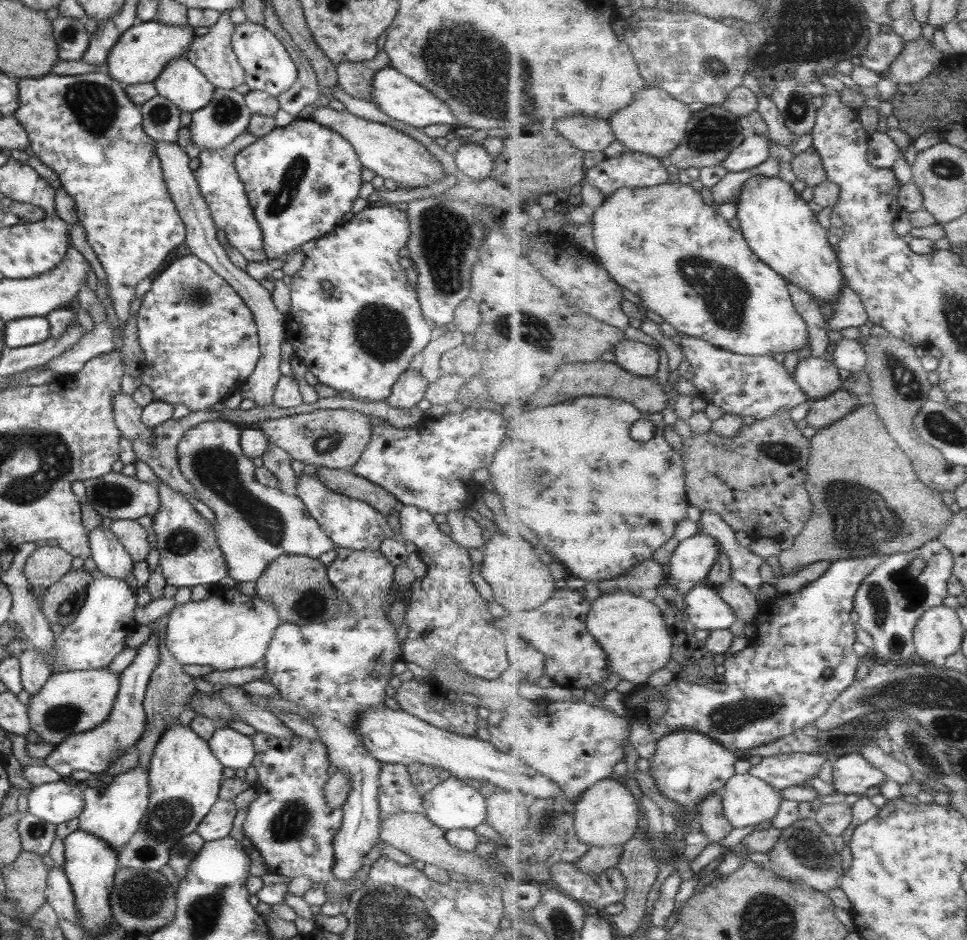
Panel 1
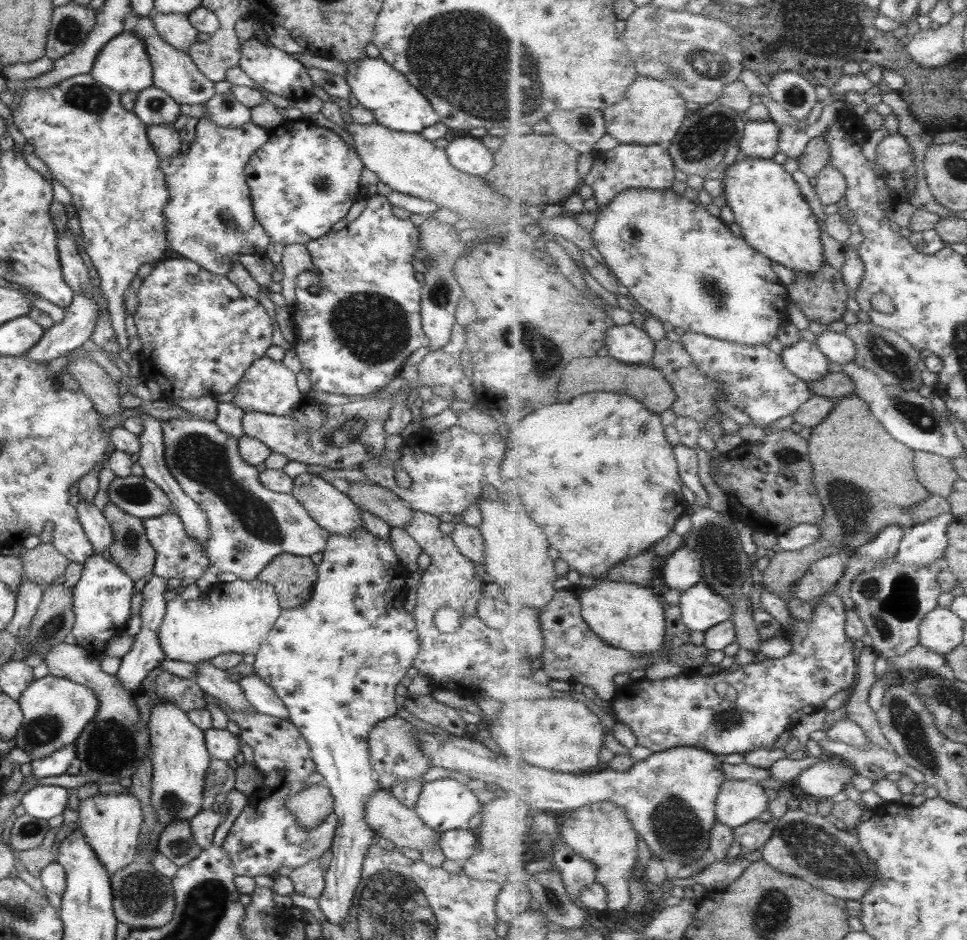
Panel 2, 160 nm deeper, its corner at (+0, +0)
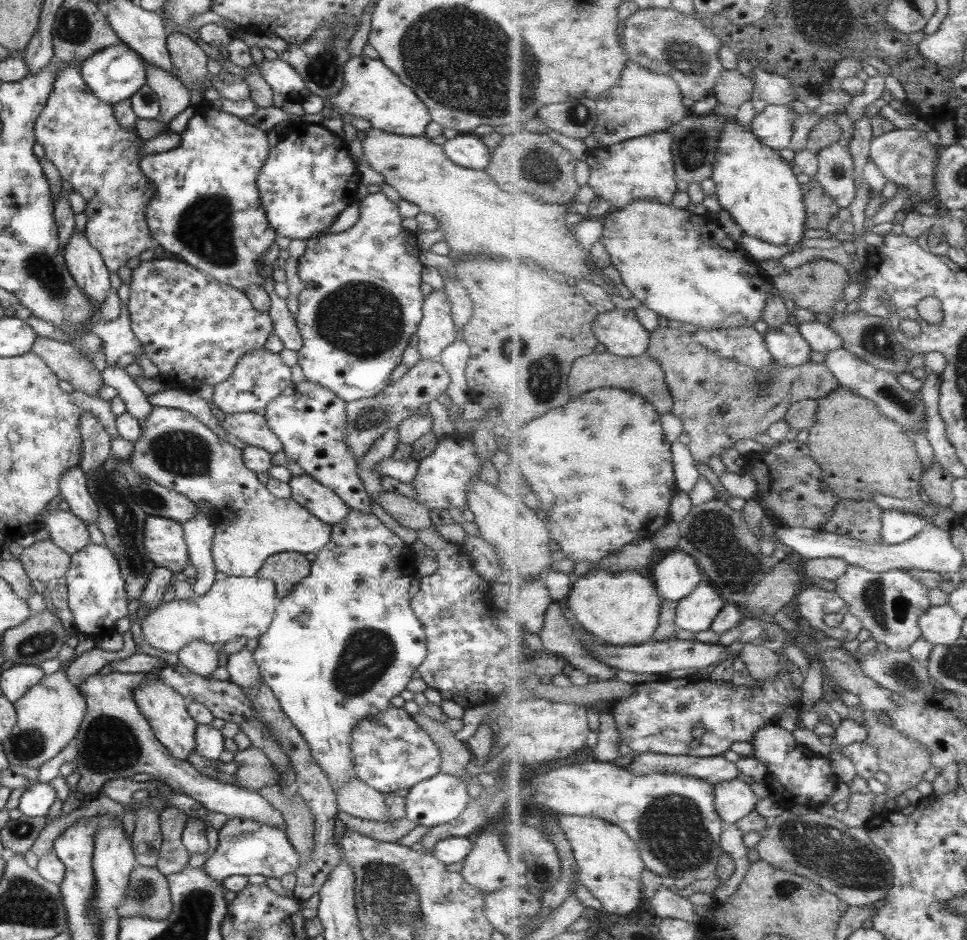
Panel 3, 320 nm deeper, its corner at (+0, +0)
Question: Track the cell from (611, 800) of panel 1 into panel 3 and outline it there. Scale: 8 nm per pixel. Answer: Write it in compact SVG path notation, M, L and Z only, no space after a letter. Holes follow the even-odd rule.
M558 814L558 821L571 843L580 870L580 882L601 902L603 910L611 914L633 912L643 896L641 876L646 869L640 847L620 825L596 816L571 816Z

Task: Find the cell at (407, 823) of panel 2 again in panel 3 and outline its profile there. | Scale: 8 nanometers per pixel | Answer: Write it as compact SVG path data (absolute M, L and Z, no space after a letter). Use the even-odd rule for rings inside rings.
M355 776L341 784L335 793L337 808L361 820L391 821L384 805L384 797L377 790L367 787Z

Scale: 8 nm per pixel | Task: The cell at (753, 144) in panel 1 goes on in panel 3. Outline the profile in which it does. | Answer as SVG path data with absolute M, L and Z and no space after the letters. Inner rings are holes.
M767 104L756 113L751 126L759 140L777 152L791 147L797 117L789 105Z

